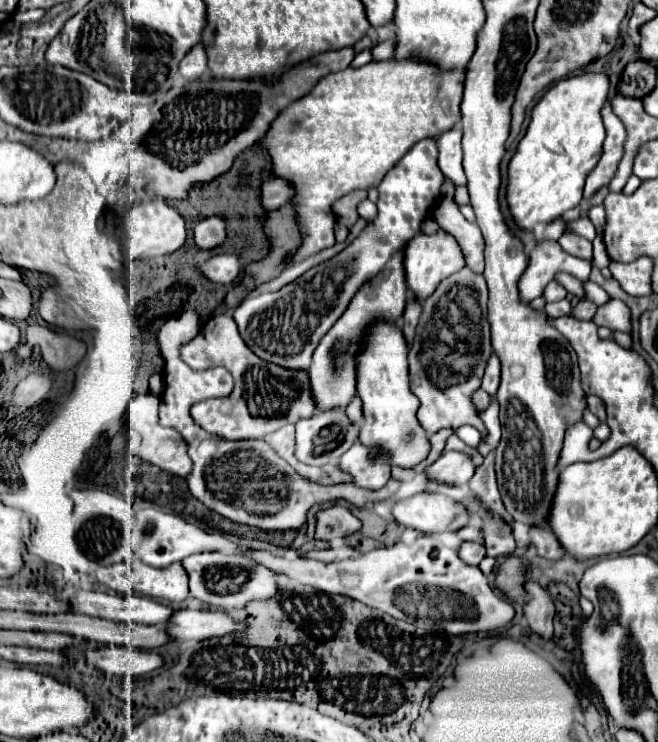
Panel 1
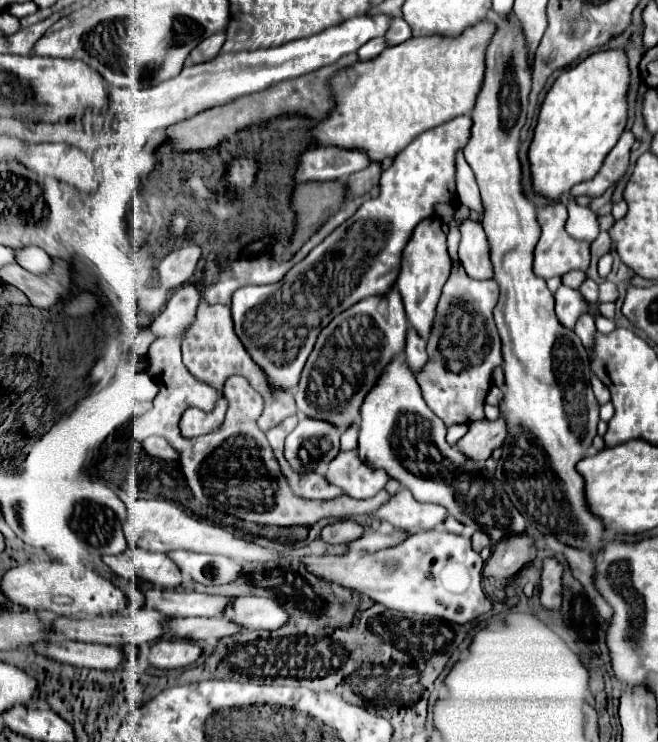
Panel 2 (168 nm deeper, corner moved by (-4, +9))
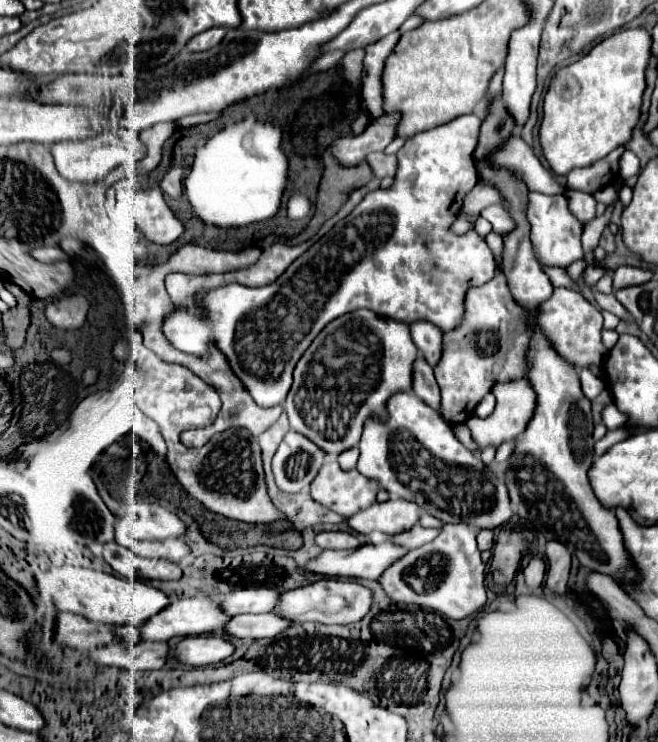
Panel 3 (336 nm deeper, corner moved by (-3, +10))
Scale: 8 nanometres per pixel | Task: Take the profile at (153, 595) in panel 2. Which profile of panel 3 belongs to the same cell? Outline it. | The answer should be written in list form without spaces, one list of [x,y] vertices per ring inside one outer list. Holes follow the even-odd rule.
[[[239,588],[235,594],[221,596],[221,604],[229,608],[231,616],[237,614],[263,614],[273,612],[281,592],[273,588]]]

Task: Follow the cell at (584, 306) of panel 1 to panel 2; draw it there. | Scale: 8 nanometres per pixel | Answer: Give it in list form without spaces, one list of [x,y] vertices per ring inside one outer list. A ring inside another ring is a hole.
[[[604,281],[604,283],[600,283],[600,287],[598,287],[598,303],[616,301],[616,299],[618,299],[616,285],[614,285],[614,283],[610,283],[610,281]]]

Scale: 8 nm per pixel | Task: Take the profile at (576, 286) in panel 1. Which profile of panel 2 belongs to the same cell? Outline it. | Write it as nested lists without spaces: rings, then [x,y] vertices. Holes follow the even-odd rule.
[[[586,279],[586,281],[580,285],[580,293],[582,293],[582,297],[586,297],[588,301],[596,303],[596,299],[598,299],[598,285],[596,285],[592,279]]]

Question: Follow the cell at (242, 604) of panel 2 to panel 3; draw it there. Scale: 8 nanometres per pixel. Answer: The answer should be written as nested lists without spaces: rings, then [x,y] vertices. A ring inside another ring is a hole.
[[[335,578],[317,580],[309,586],[295,588],[283,594],[281,604],[275,608],[275,612],[281,612],[281,616],[289,616],[297,622],[321,622],[321,624],[351,624],[365,618],[373,604],[373,592],[357,582],[345,582]]]

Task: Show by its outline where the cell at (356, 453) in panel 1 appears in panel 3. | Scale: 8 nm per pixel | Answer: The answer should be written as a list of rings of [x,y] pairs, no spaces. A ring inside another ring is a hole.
[[[325,462],[311,482],[311,498],[345,518],[369,508],[377,492],[379,488],[373,480],[365,480],[357,470],[343,472],[337,462]]]

